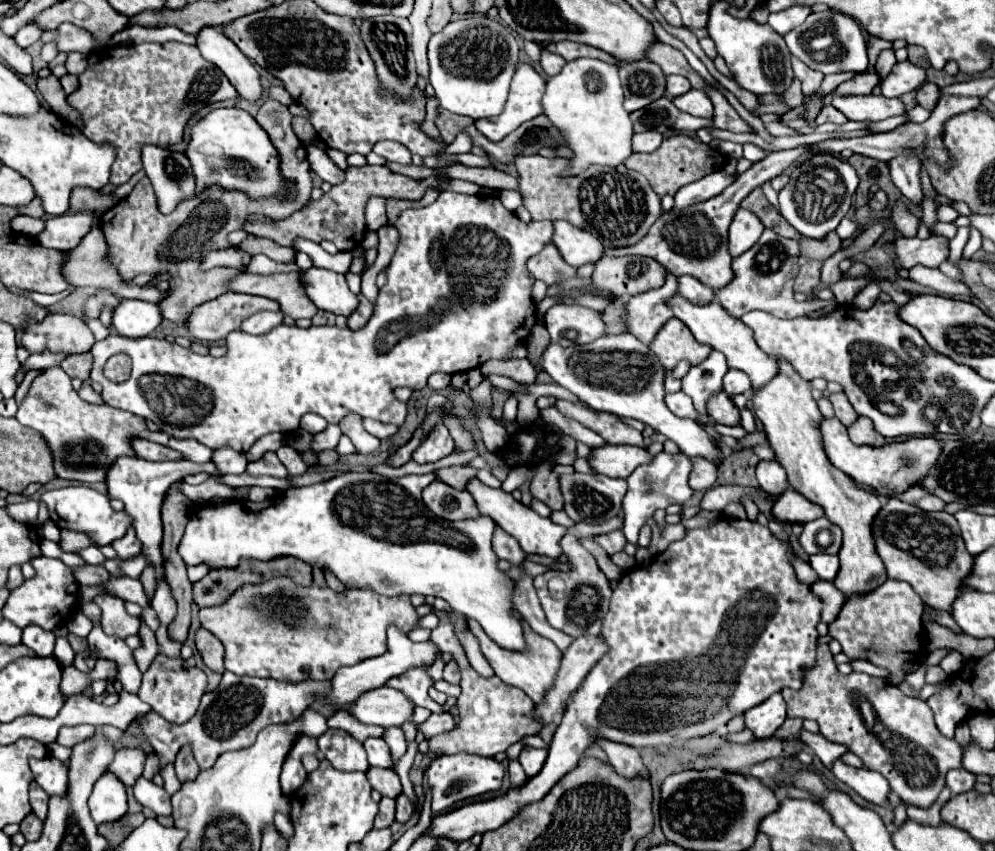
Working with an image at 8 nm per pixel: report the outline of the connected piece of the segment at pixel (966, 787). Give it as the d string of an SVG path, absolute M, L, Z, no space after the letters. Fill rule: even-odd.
M949 770L947 772L947 786L951 788L953 794L963 794L963 792L969 792L973 790L977 782L977 776L967 772L967 770Z

